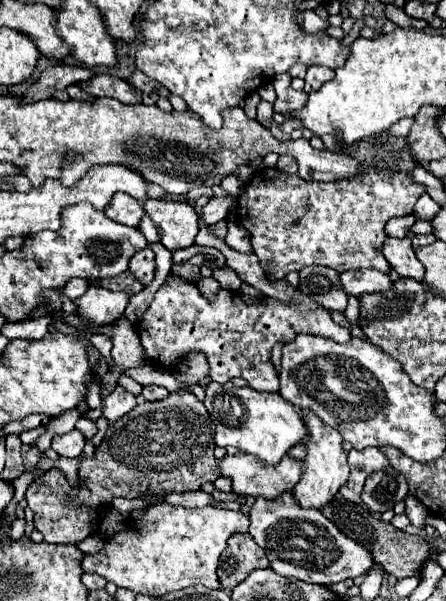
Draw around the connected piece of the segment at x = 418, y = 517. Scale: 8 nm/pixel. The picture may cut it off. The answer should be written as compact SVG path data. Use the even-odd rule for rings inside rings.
M408 495L408 499L404 499L404 501L406 501L406 515L408 515L410 523L414 527L424 527L424 521L428 517L428 509L412 495Z

